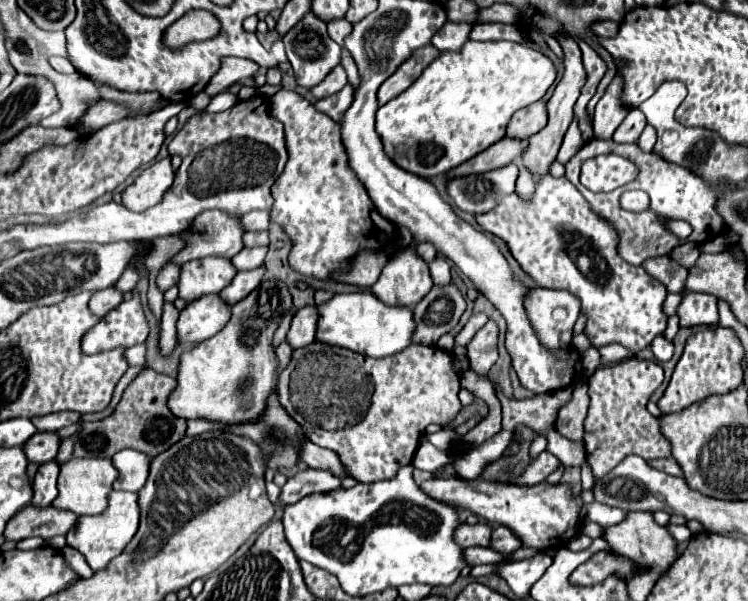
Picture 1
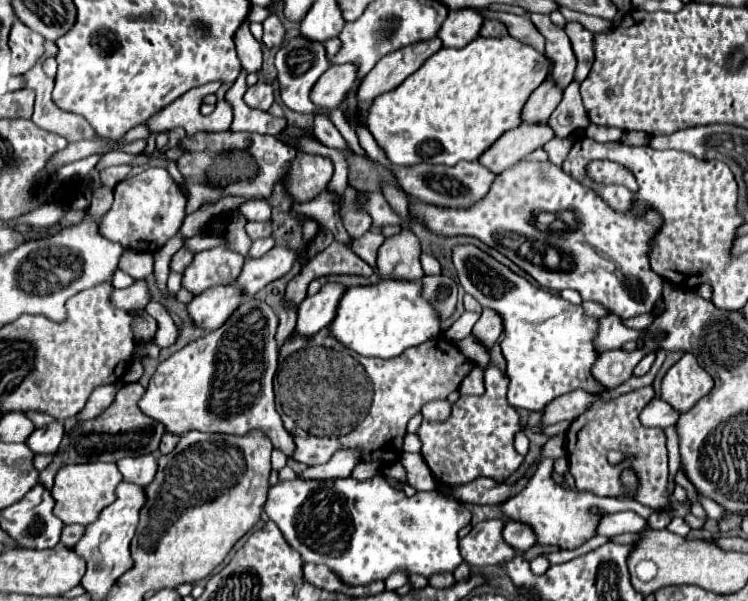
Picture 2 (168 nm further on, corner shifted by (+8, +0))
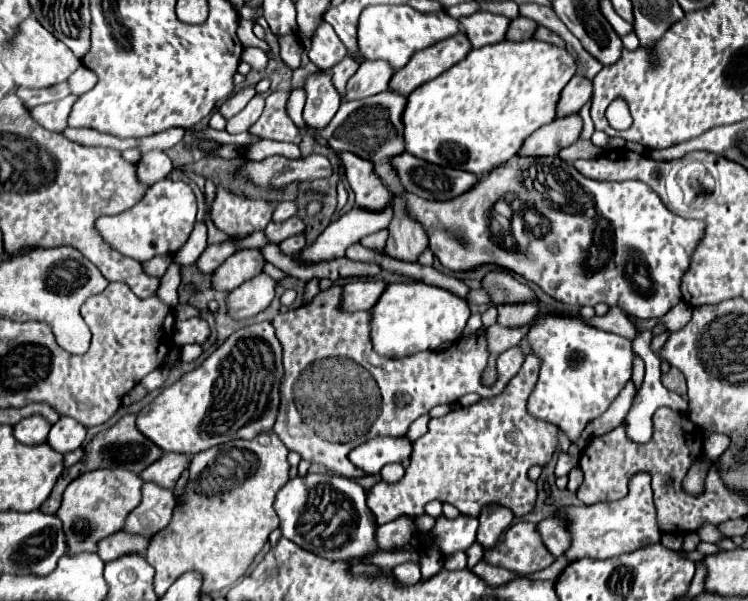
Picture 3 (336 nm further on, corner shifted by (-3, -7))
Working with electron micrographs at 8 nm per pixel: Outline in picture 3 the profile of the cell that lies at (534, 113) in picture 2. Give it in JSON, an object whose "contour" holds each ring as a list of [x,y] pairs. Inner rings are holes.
{"contour":[[[584,75],[572,77],[572,81],[564,87],[560,101],[558,101],[558,117],[566,117],[572,113],[578,113],[592,97],[592,79]]]}

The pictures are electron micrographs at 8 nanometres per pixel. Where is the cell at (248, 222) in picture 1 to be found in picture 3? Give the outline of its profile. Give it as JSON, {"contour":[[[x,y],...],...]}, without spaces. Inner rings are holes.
{"contour":[[[282,201],[276,205],[276,211],[272,215],[272,221],[284,221],[284,219],[290,219],[294,217],[298,211],[298,203],[296,201]]]}

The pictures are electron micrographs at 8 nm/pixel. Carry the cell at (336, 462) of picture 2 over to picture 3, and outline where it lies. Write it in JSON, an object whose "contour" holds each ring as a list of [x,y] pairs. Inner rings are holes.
{"contour":[[[368,439],[360,447],[354,447],[348,459],[364,469],[368,475],[380,473],[380,469],[388,463],[400,463],[408,459],[412,453],[412,443],[404,439]]]}

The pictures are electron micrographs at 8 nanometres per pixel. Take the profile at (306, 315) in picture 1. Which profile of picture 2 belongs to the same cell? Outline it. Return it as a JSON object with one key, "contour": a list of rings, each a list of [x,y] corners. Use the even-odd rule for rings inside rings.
{"contour":[[[325,284],[315,296],[307,296],[297,310],[297,334],[315,336],[321,328],[329,326],[343,292],[345,288],[339,284]]]}

